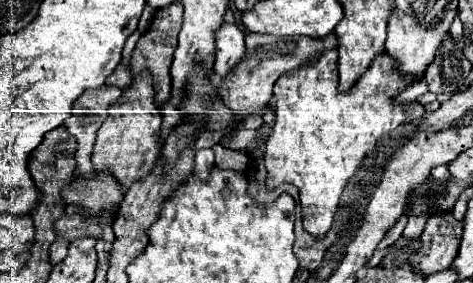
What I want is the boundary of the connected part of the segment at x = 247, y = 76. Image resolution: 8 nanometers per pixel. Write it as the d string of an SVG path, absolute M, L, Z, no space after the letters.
M248 33L246 35L246 55L240 59L238 67L234 67L234 75L230 79L224 79L222 85L218 87L218 97L224 101L224 105L234 113L234 115L260 115L262 109L268 105L272 97L272 87L280 75L286 71L292 71L318 53L336 47L336 37L328 35L326 39L310 39L310 37L276 37L276 35L258 35L258 33Z

